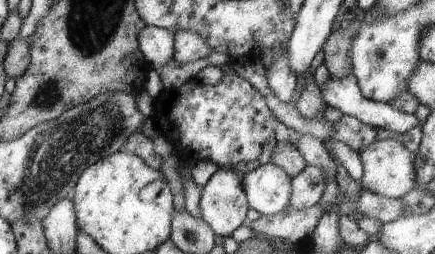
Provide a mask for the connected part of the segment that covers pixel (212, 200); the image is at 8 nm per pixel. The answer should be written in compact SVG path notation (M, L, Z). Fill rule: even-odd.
M219 168L209 182L201 188L199 216L212 228L216 235L224 238L232 236L232 231L247 223L246 213L250 208L247 194L243 190L243 179L234 171Z

